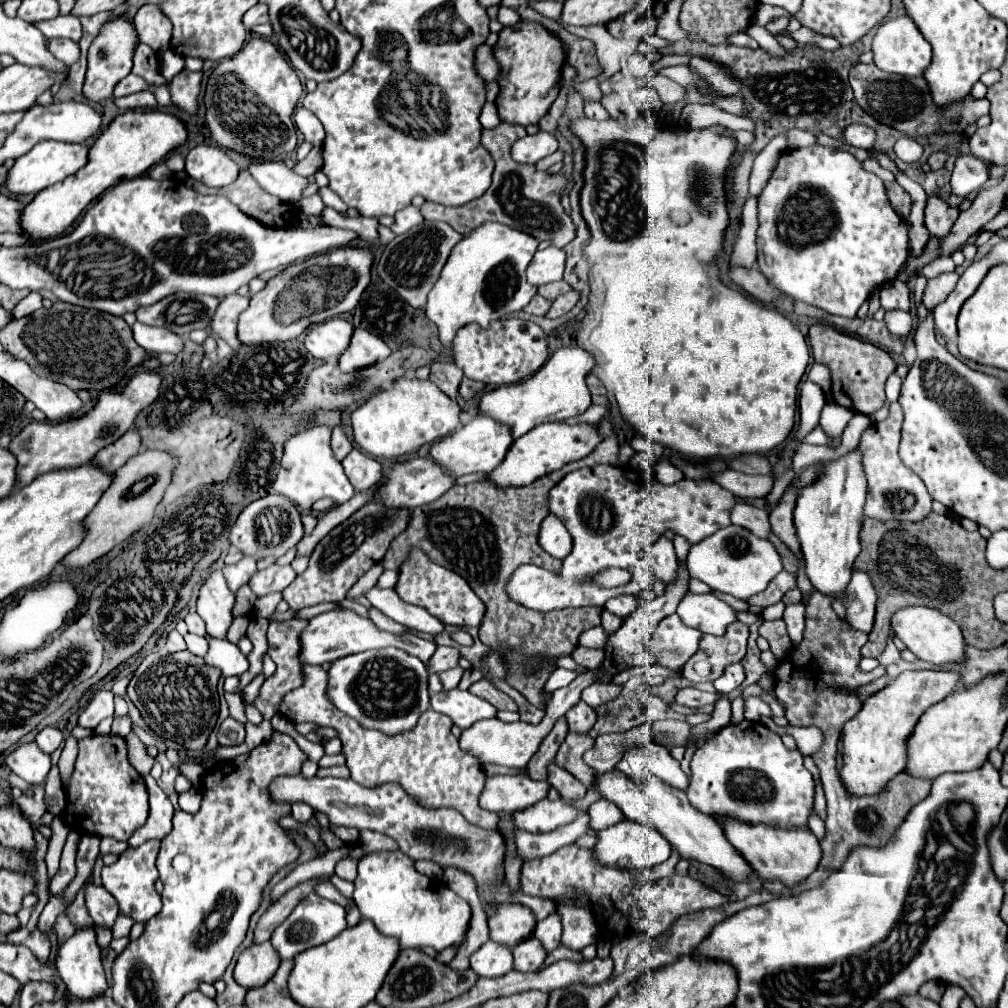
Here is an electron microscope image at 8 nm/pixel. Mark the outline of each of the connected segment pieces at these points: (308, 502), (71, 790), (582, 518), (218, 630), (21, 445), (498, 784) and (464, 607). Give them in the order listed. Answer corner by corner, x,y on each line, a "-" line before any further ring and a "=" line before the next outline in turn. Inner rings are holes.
315,426
311,430
299,432
291,436
285,442
285,454
281,458
279,474
273,482
273,488
277,494
287,496
293,504
297,504
303,510
311,510
311,506
319,498
331,498
335,504
347,502
355,490
351,488
351,482
347,476
343,476
343,466
331,456
331,430
327,426
=
89,736
79,740
79,756
67,792
65,822
79,834
111,836
129,840
129,836
145,824
149,816
147,788
139,772
127,760
127,744
119,736
=
599,464
569,472
559,484
549,490
547,508
557,516
573,536
573,550
563,560
559,574
539,566
519,566
505,584
511,602
529,610
551,612
575,606
605,606
607,600
637,594
653,584
653,572
647,560
647,550
663,538
667,530
697,544
719,528
731,524
729,510
735,496
713,480
683,478
677,484
665,486
655,476
647,478
637,470
-
605,568
623,568
631,574
631,582
617,588
601,588
589,578
=
213,572
201,586
197,598
197,614
205,620
207,634
211,638
227,640
227,630
233,622
233,606
235,598
223,580
223,574
=
137,372
127,380
123,390
99,392
97,404
79,418
71,418
59,424
31,422
29,426
25,426
9,444
11,452
15,452
15,458
19,462
17,488
27,486
39,474
59,470
59,468
81,466
89,462
101,448
119,440
133,426
137,414
157,400
161,382
163,382
163,376
159,372
=
495,774
487,776
479,806
495,814
517,812
543,800
547,790
547,782
535,782
527,774
=
411,550
407,564
403,564
403,568
399,572
399,582
397,582
395,590
401,600
405,600
407,604
425,608
429,614
433,614
435,618
439,618
445,624
465,628
465,626
479,626
483,620
483,612
485,612
483,602
471,590
467,580
463,580
459,574
455,574
443,566
431,564
431,560
427,560
427,556
423,556
419,550

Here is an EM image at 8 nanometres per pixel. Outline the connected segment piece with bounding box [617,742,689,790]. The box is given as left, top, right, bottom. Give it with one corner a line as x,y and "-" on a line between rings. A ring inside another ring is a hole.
651,742
649,746
631,746
625,750
621,758
621,766
617,766
625,776
631,780
643,778
645,772
653,772
663,782
671,784
673,788
687,790
689,780
681,770
679,762
669,754
665,746

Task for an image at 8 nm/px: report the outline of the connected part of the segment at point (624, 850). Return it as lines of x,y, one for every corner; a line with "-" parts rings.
619,822
611,828
605,828
597,834
597,846
593,848
595,850
595,858
601,860
601,864
607,864
607,866
613,866
613,868
625,868
625,870
631,870
631,872
641,872
641,870
647,870
647,868
655,868
659,866
661,862
665,862
671,854
669,850
669,842
653,828
653,826
647,826
647,824
641,824
641,822

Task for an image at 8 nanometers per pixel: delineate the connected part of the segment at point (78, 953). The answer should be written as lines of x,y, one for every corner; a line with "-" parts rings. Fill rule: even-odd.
85,928
79,930
75,936
71,936
67,942
63,942
55,954
55,970
59,974
59,978
67,984
67,990
77,996
79,1000
93,1000
99,998
107,992
107,980
105,980
105,972
103,972
103,964
101,964
101,954
99,954
99,946
93,934
93,928

